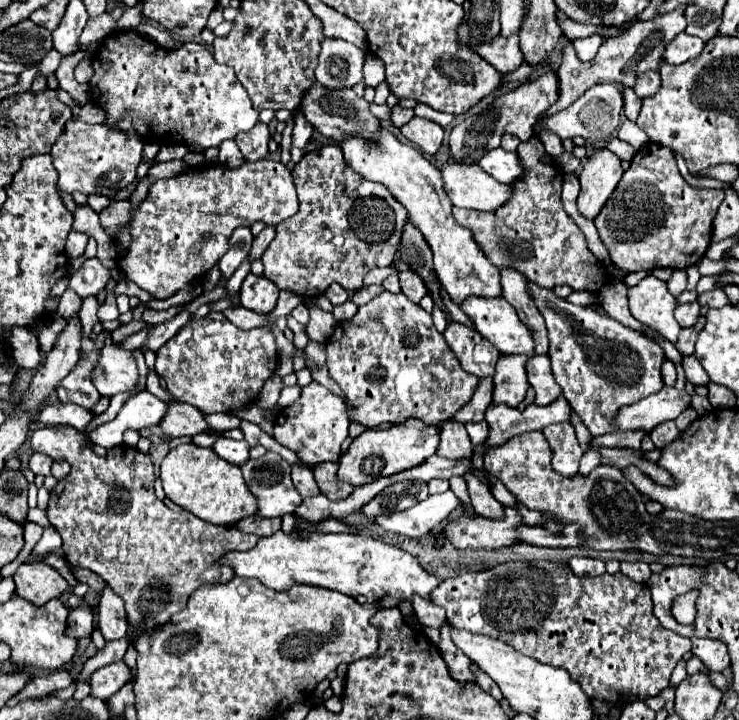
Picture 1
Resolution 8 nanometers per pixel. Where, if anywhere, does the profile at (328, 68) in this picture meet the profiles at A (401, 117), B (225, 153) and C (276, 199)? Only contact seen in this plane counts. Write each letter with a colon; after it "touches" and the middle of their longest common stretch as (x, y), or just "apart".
A: apart
B: apart
C: apart

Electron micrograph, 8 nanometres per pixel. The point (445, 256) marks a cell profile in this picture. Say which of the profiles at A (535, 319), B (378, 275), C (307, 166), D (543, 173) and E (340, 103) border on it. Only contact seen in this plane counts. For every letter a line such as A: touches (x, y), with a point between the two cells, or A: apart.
A: touches (499, 282)
B: apart
C: touches (347, 164)
D: touches (474, 238)
E: touches (362, 137)

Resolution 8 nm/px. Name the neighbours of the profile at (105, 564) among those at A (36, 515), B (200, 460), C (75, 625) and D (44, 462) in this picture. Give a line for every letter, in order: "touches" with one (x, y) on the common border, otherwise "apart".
A: touches (48, 518)
B: touches (206, 521)
C: apart
D: touches (46, 454)

